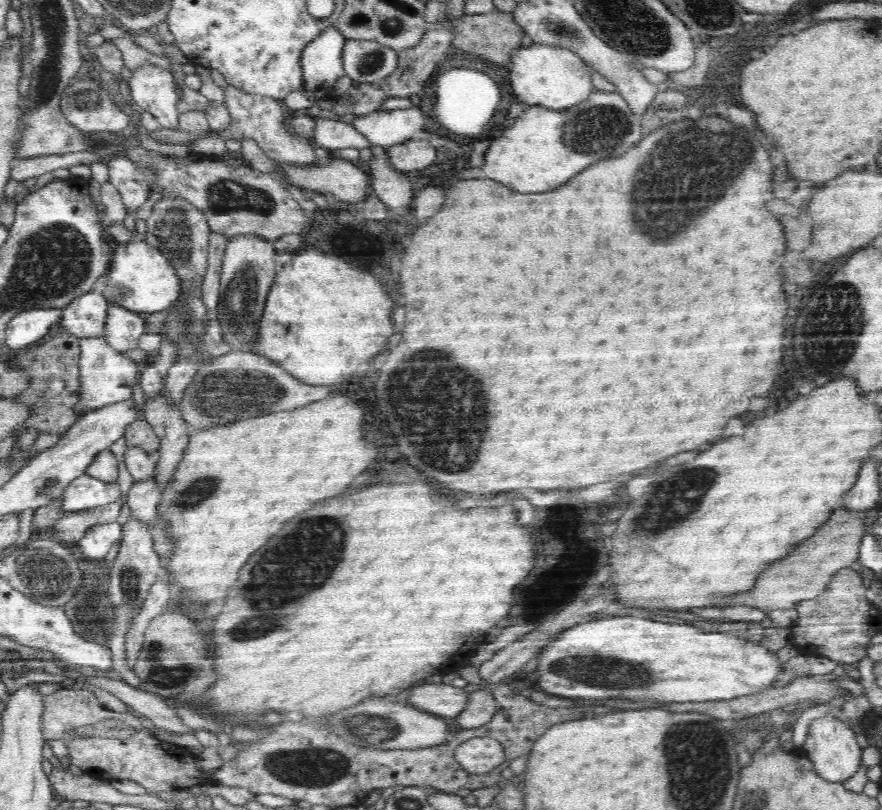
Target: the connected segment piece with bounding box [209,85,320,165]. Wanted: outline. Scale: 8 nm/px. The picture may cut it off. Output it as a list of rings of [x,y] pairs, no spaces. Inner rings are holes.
[[[228,85],[224,92],[225,105],[231,116],[231,125],[219,131],[210,129],[209,134],[212,132],[223,141],[234,139],[244,142],[245,139],[253,139],[268,158],[288,165],[319,164],[320,160],[317,160],[309,142],[284,127],[284,115],[287,109],[283,106],[282,101],[264,95],[250,94],[232,85]]]

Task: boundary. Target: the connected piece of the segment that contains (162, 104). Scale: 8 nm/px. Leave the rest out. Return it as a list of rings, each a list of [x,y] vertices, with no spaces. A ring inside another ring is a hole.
[[[144,65],[131,73],[128,83],[133,101],[143,111],[153,114],[164,128],[178,128],[178,84],[174,80],[174,71]]]

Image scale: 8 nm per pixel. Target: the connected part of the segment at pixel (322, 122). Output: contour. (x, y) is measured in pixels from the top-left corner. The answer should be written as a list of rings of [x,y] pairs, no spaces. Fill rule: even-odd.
[[[317,119],[313,142],[328,150],[341,148],[368,148],[371,143],[356,130],[352,123],[331,119]]]

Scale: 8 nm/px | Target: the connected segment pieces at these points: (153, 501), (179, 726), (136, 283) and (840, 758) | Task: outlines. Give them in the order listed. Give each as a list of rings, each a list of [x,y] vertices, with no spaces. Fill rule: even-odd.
[[[155,478],[144,482],[134,481],[127,494],[130,515],[140,521],[153,521],[160,501],[160,487]]]
[[[94,677],[89,680],[102,690],[117,696],[134,711],[150,718],[154,726],[164,728],[170,734],[194,734],[194,729],[184,724],[184,721],[178,717],[178,713],[174,711],[174,706],[161,696],[136,689],[124,681],[107,677]]]
[[[141,238],[115,243],[107,276],[103,297],[108,303],[114,303],[132,312],[153,313],[169,308],[182,288],[182,279],[176,275],[167,256]]]
[[[830,713],[810,722],[808,734],[802,746],[820,778],[828,782],[842,783],[858,772],[864,756],[854,735],[855,733],[847,724],[834,718]]]

